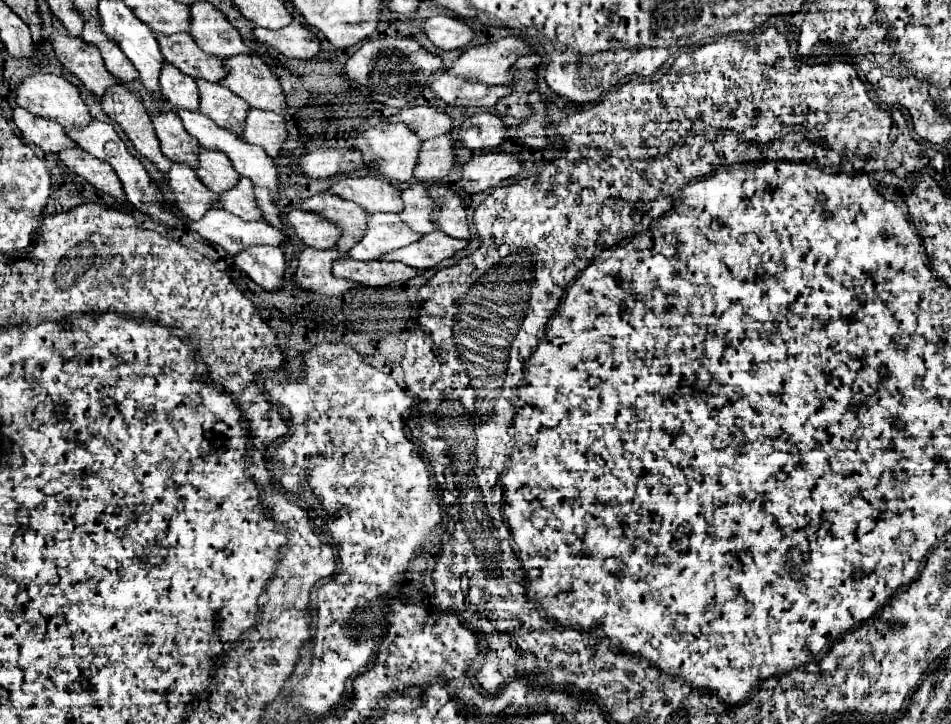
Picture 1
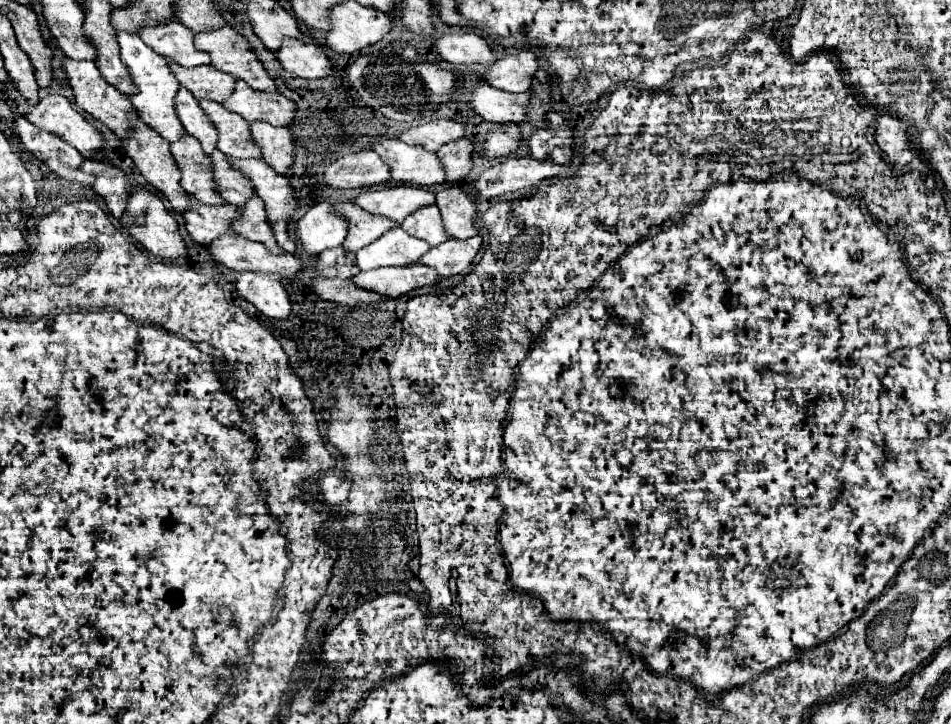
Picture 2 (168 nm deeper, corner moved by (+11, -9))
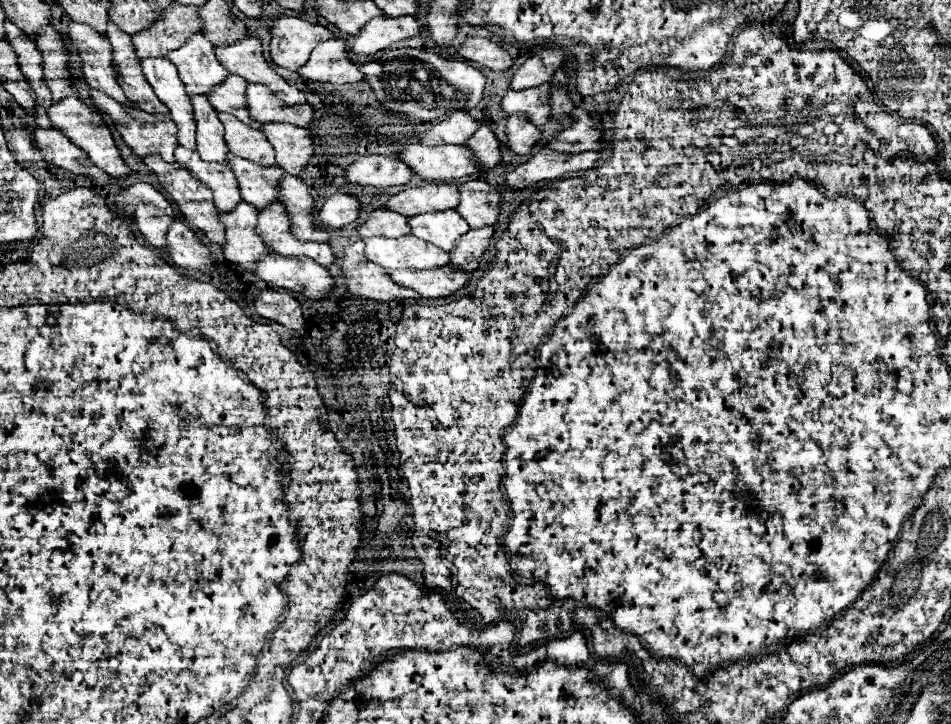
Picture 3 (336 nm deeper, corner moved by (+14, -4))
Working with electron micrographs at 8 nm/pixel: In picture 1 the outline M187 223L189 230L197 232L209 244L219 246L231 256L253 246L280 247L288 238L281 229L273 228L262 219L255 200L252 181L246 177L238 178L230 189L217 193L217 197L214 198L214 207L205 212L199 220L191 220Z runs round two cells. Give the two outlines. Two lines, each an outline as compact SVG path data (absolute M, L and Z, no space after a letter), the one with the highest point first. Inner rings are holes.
M246 177L238 178L230 189L217 193L214 207L232 212L244 221L263 220L255 200L252 181Z
M212 207L205 212L204 216L201 216L199 220L191 220L187 221L187 223L189 230L193 230L195 233L197 232L209 244L219 246L231 256L235 256L241 250L253 246L267 245L280 247L288 238L281 229L273 228L270 224L265 223L264 219L244 221L235 214L232 214L232 212L216 207Z

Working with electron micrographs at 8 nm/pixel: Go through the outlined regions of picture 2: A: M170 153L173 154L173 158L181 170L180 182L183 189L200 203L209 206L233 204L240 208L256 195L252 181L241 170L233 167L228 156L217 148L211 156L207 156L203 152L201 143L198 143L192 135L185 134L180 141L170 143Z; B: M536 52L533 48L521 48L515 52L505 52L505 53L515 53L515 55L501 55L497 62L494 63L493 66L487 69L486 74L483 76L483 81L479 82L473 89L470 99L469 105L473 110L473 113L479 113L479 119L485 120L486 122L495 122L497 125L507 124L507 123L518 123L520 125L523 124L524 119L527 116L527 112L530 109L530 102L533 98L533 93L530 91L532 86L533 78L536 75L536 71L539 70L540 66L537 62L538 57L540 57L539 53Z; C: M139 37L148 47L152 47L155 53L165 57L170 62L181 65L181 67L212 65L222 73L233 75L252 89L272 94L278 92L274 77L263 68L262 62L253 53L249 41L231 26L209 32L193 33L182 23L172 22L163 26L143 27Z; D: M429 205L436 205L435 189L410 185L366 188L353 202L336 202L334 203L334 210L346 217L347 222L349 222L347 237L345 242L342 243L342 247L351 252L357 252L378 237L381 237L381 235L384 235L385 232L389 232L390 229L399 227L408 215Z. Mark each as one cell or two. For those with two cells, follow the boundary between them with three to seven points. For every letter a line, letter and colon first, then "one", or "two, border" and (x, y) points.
A: two, border (210, 156), (214, 183), (218, 193), (226, 203)
B: two, border (483, 81), (510, 92), (525, 92), (529, 90)
C: two, border (196, 33), (193, 37), (194, 45), (209, 56), (210, 64)
D: two, border (353, 203), (358, 204), (368, 212), (383, 214), (399, 224)

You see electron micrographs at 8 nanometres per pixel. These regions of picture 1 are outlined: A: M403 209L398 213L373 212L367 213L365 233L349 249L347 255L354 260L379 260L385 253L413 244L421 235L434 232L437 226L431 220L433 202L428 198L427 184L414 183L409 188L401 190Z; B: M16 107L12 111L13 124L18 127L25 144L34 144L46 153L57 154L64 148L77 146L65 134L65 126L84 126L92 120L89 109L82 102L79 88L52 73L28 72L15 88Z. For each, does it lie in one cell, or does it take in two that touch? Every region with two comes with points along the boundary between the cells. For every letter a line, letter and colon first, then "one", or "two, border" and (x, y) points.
A: two, border (398, 213), (397, 215), (411, 229), (421, 234)
B: two, border (16, 105), (25, 107), (42, 117), (57, 121), (63, 127)

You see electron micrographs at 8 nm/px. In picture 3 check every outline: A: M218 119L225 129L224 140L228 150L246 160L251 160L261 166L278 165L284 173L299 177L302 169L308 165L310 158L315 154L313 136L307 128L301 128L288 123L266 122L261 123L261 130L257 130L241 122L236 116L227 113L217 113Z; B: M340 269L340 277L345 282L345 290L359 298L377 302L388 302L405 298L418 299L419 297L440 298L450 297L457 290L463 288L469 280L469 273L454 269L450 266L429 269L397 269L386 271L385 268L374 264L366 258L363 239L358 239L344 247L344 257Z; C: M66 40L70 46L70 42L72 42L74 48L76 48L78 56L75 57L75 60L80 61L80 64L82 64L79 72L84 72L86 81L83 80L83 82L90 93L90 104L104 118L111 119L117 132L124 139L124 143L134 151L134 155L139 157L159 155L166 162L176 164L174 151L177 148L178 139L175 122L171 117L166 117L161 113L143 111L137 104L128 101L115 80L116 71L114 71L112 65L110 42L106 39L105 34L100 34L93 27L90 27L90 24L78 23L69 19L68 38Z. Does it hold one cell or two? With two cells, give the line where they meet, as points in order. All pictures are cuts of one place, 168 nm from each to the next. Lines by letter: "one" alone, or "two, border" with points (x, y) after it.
A: two, border (261, 130), (273, 147), (276, 164)
B: two, border (387, 271), (387, 275), (393, 281), (399, 285), (410, 287), (419, 296)
C: two, border (87, 86), (97, 88), (119, 102), (130, 103)

